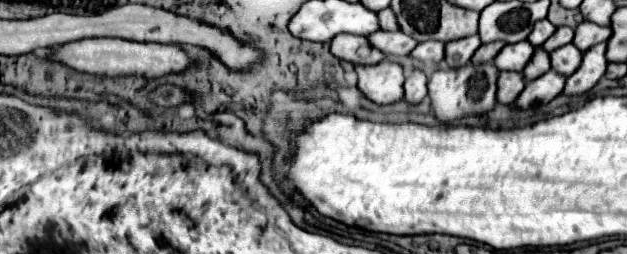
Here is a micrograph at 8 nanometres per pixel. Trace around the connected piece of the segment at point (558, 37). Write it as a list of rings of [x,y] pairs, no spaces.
[[[560,26],[560,28],[556,28],[556,32],[548,38],[548,42],[544,42],[544,44],[542,44],[542,48],[544,48],[544,50],[548,50],[548,52],[552,52],[552,50],[556,50],[556,48],[564,46],[564,44],[570,44],[572,40],[574,40],[574,28]]]

